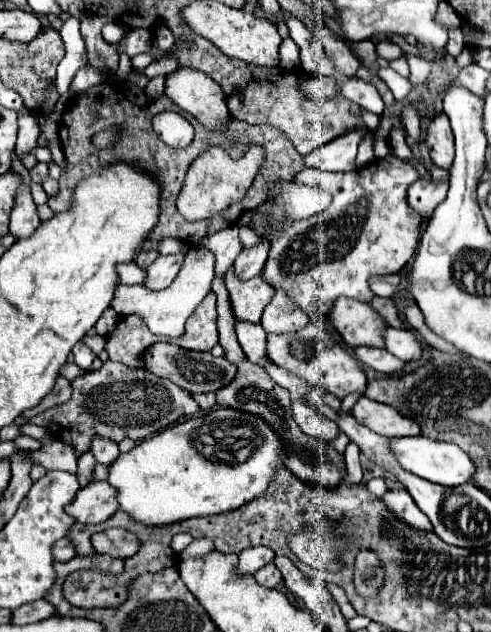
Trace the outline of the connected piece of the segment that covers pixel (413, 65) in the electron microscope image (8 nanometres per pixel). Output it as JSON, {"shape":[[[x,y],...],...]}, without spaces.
{"shape":[[[403,54],[407,58],[407,64],[411,68],[411,84],[417,86],[417,84],[427,84],[429,80],[429,62],[425,62],[421,56],[415,56],[415,54]]]}

